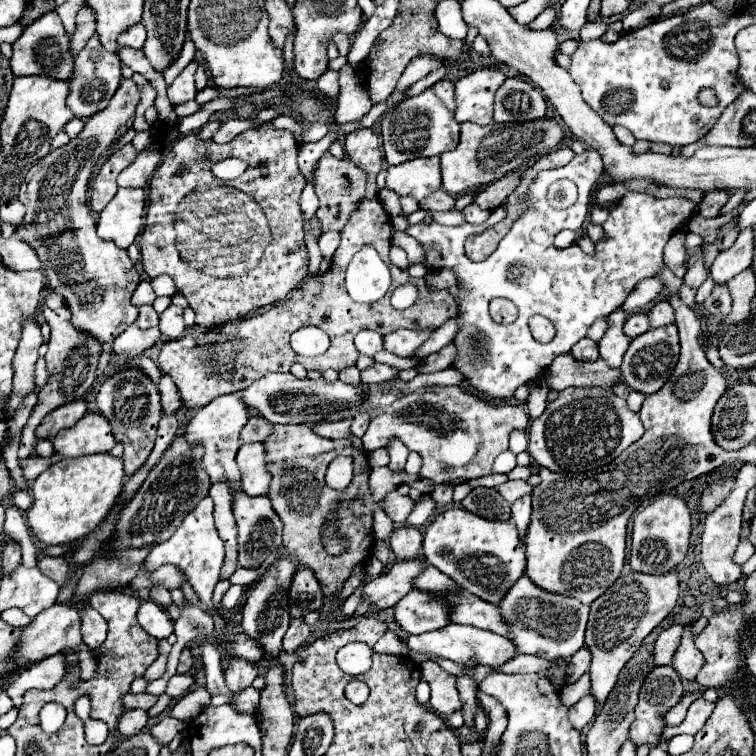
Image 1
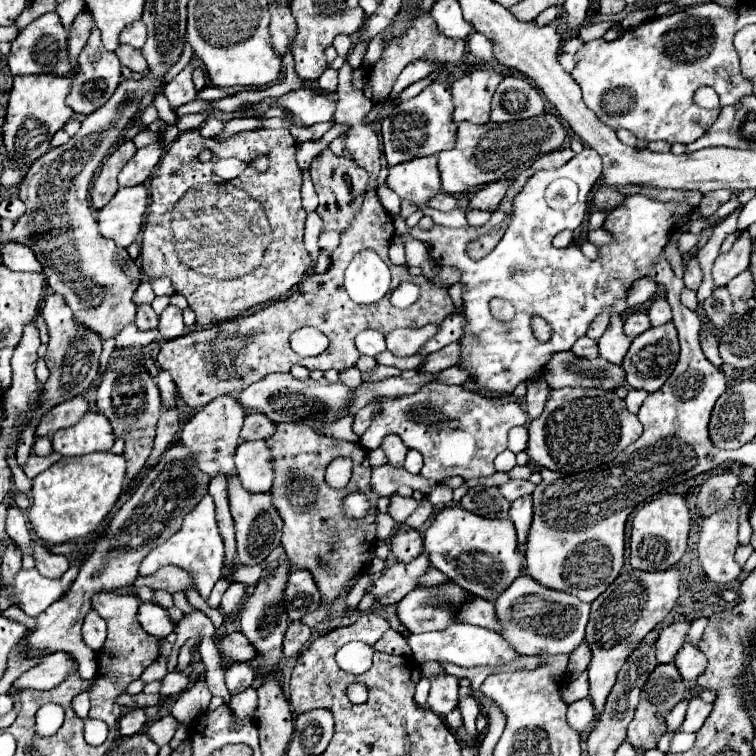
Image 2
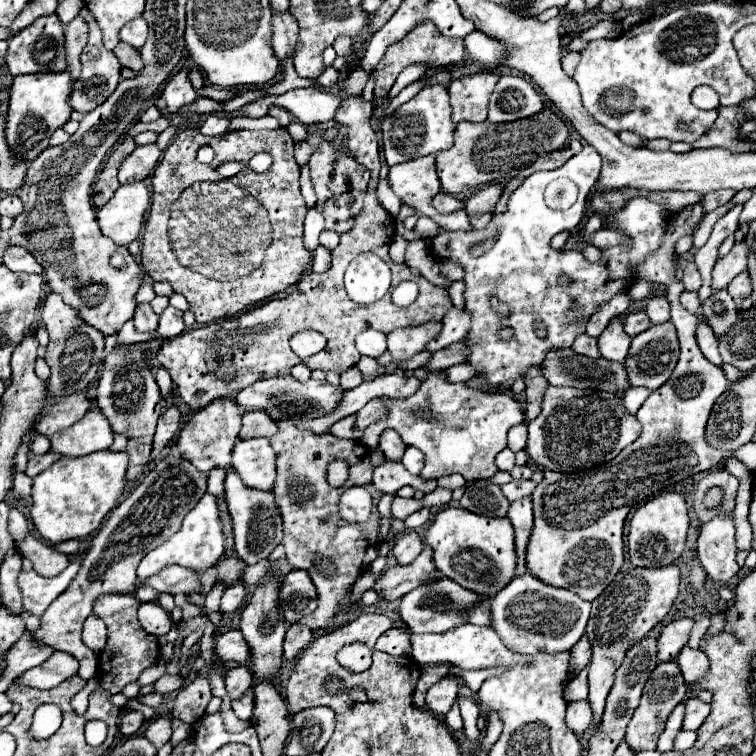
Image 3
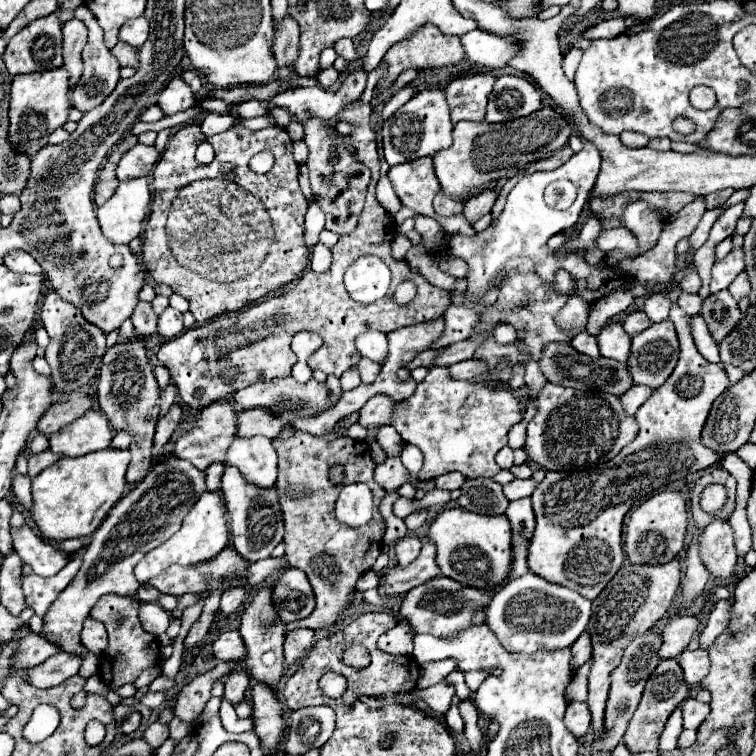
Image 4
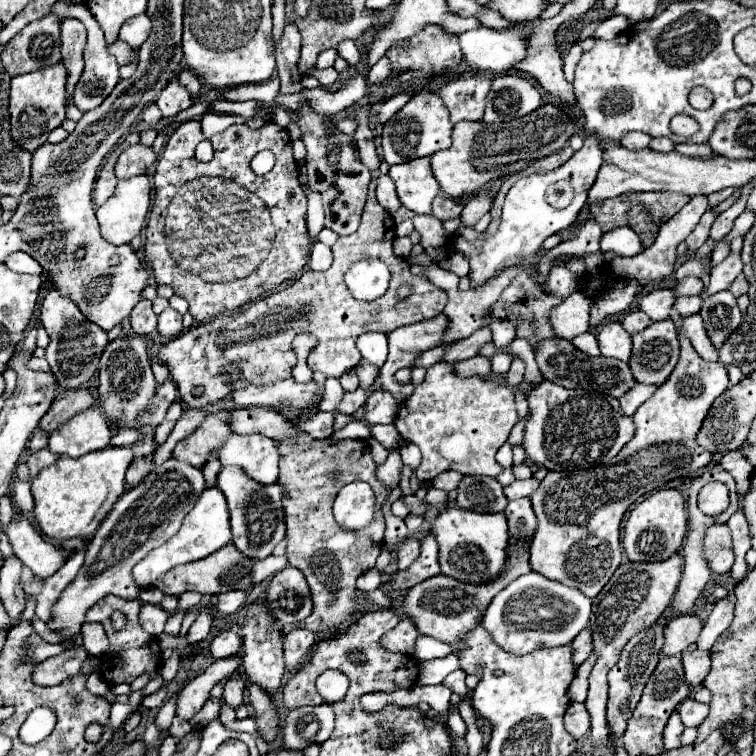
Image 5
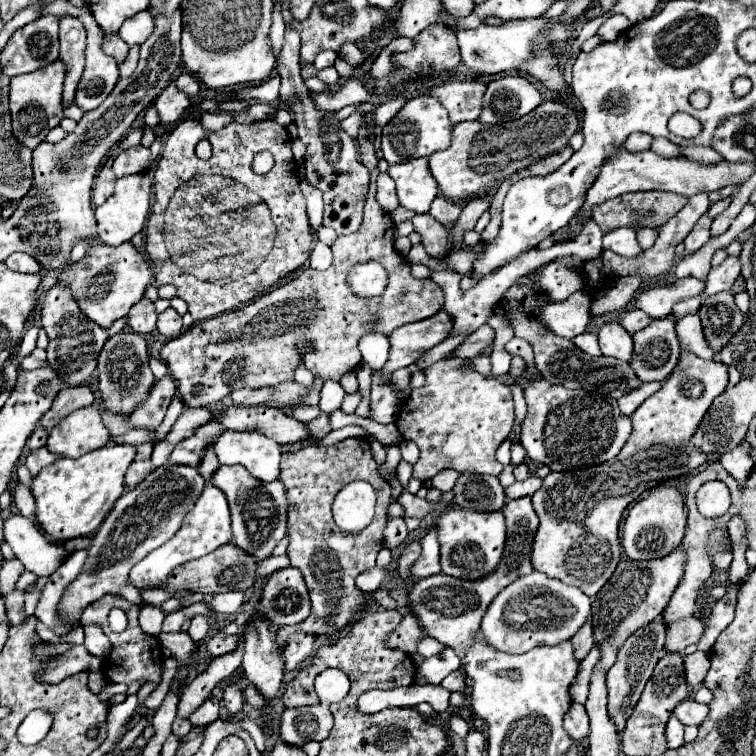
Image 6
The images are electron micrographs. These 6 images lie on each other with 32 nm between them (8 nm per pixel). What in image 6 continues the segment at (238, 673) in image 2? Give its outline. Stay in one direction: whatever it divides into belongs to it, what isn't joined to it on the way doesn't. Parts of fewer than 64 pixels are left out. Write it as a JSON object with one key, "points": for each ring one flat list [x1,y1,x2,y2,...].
{"points":[[230,684,226,690,224,690,224,696,222,696,222,702,226,706,228,712,232,714,238,714,244,706,244,698,242,698,242,684]]}

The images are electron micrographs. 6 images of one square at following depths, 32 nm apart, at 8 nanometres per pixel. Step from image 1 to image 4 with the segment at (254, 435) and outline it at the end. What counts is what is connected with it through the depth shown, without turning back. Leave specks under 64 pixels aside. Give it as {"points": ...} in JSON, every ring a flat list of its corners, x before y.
{"points":[[252,408,252,410,242,410,236,414,238,416,238,436,254,436,262,434,266,438,276,438,280,436,282,422,280,416,272,416,266,408]]}

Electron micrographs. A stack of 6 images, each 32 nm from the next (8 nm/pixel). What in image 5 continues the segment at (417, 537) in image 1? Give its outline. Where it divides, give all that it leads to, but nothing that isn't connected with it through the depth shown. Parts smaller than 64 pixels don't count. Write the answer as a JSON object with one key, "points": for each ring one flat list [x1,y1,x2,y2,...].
{"points":[[408,538,398,544,398,570,408,570,408,566,420,556,420,542,416,538]]}

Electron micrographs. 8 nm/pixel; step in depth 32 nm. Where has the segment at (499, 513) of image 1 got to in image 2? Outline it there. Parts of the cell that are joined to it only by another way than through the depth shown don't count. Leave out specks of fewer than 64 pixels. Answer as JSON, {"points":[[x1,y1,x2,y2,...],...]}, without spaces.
{"points":[[484,484,470,488,460,500,460,504,462,508,478,516,490,516,490,518,508,518,510,510,510,502,500,494,500,488]]}

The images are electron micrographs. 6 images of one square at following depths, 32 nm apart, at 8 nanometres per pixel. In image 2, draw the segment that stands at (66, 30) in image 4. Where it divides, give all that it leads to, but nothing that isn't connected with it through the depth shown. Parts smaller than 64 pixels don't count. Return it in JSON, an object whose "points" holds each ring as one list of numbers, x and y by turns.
{"points":[[84,9,68,28,68,58,72,60,72,76,76,74,76,58,80,56,82,48,86,46,92,24,94,24,93,16,87,9]]}

